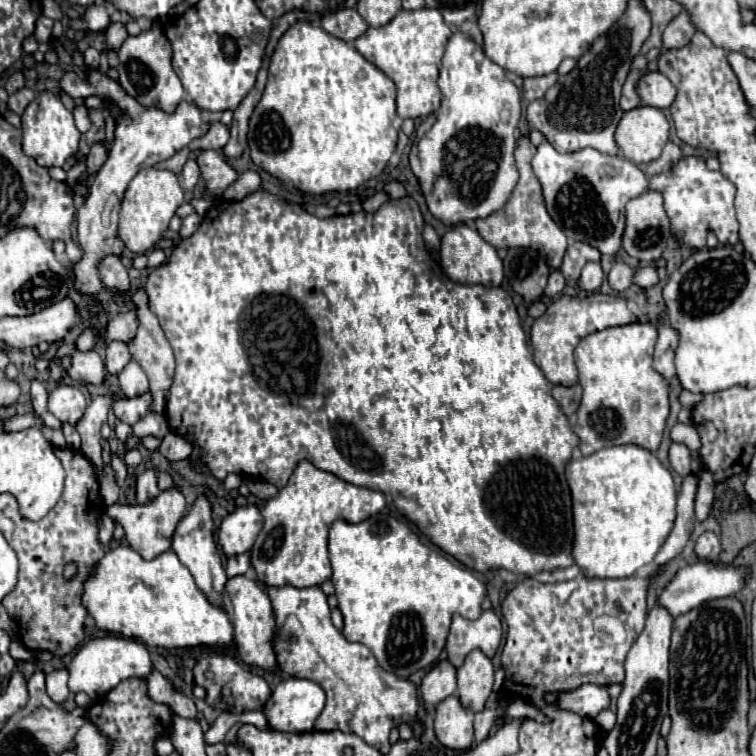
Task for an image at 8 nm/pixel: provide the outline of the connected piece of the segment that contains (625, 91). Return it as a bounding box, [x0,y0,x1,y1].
[620,70,648,112]

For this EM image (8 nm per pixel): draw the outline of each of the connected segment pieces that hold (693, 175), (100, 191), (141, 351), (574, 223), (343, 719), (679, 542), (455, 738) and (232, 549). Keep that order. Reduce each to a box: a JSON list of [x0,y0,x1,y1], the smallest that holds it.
[[650,156,738,248],[62,70,210,296],[130,290,174,414],[532,140,648,256],[264,586,424,754],[654,474,698,566],[434,694,474,750],[218,504,264,556]]

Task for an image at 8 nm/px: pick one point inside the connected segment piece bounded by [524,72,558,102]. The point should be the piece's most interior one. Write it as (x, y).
(533, 87)

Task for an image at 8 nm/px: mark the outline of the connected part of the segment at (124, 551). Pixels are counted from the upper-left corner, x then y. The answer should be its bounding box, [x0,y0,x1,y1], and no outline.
[84,546,232,648]

